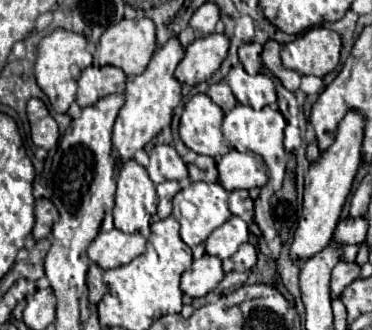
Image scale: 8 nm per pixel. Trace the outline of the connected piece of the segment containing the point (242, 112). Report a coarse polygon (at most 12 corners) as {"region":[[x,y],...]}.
{"region":[[274,107],[226,111],[222,133],[266,163],[268,183],[254,201],[266,241],[276,237],[268,201],[286,171],[286,119]]}

